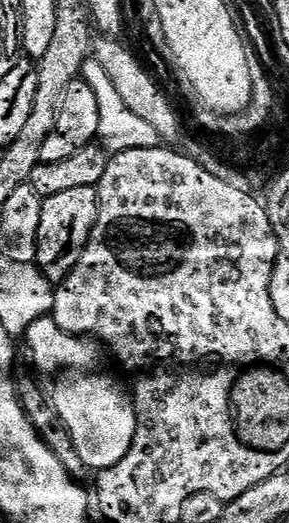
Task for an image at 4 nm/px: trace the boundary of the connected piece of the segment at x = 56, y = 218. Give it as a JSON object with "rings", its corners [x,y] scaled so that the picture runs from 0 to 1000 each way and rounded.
{"rings":[[[322,358],[221,361],[221,369],[163,373],[149,379],[125,505],[166,539],[183,545],[215,541],[263,507],[263,499],[277,499],[304,468],[304,453],[339,419],[343,394],[339,369]]]}

